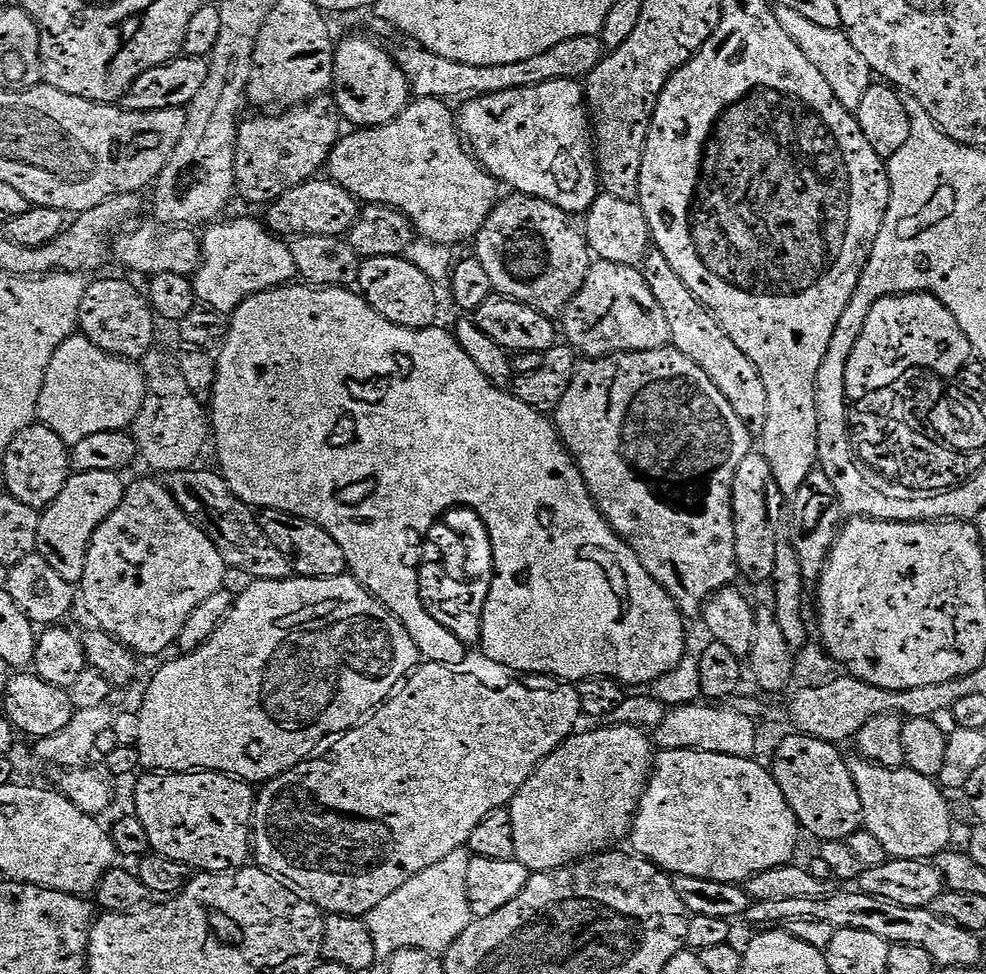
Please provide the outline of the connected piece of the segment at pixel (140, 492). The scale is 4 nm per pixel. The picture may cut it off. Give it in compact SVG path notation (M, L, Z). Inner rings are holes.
M136 480L125 487L118 510L98 526L88 547L86 570L78 592L89 614L100 623L97 624L99 631L109 632L114 639L132 649L137 657L143 658L156 656L179 641L186 618L190 618L210 594L225 587L224 572L226 565L214 542L210 542L196 521L178 506L167 487L161 481L159 484L156 480Z

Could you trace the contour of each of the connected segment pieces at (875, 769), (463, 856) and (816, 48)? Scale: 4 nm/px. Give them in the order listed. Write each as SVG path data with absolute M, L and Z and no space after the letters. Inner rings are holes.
M863 758L848 760L848 769L862 798L863 827L874 834L887 855L897 860L935 858L952 840L952 808L939 783L933 777L913 772L911 768L883 768Z
M467 847L446 854L442 862L434 862L426 870L414 874L406 886L398 886L390 898L385 898L370 910L366 923L374 938L377 957L391 958L398 950L417 948L435 954L448 951L474 919L470 898L466 898L466 870L472 856Z
M777 3L774 11L778 22L782 22L782 30L786 30L790 38L794 38L798 50L802 50L802 54L806 54L811 64L821 72L822 78L826 78L830 90L834 90L834 94L848 109L855 109L859 100L866 94L866 90L870 90L874 82L874 73L866 58L862 58L862 54L854 50L854 42L850 42L850 38L840 28L817 26L810 22L810 18L790 10L787 6Z

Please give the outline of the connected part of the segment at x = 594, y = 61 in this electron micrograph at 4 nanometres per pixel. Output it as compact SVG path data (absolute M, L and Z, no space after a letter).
M583 36L558 42L554 50L546 50L546 54L534 54L534 58L526 58L526 62L510 62L506 66L466 66L466 62L454 62L454 58L442 58L442 54L434 54L434 50L426 50L421 44L403 43L397 48L393 47L391 54L402 74L406 74L411 95L422 100L445 102L498 94L502 90L529 88L555 80L583 81L603 62L606 55L606 49L599 36Z

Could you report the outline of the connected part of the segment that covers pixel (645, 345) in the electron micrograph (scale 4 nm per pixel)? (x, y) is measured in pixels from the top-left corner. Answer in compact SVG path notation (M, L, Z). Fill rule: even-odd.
M597 259L586 274L586 282L578 290L578 294L562 313L562 336L577 353L588 358L612 356L616 352L645 352L665 347L671 341L670 326L666 323L666 314L662 314L662 306L658 306L658 298L650 294L650 286L646 286L646 278L639 267L615 265L614 262Z

